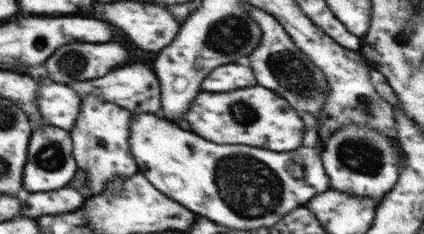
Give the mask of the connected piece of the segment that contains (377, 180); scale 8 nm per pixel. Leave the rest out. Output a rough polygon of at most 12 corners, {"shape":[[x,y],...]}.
{"shape":[[364,124],[323,142],[330,188],[382,200],[397,144]]}

